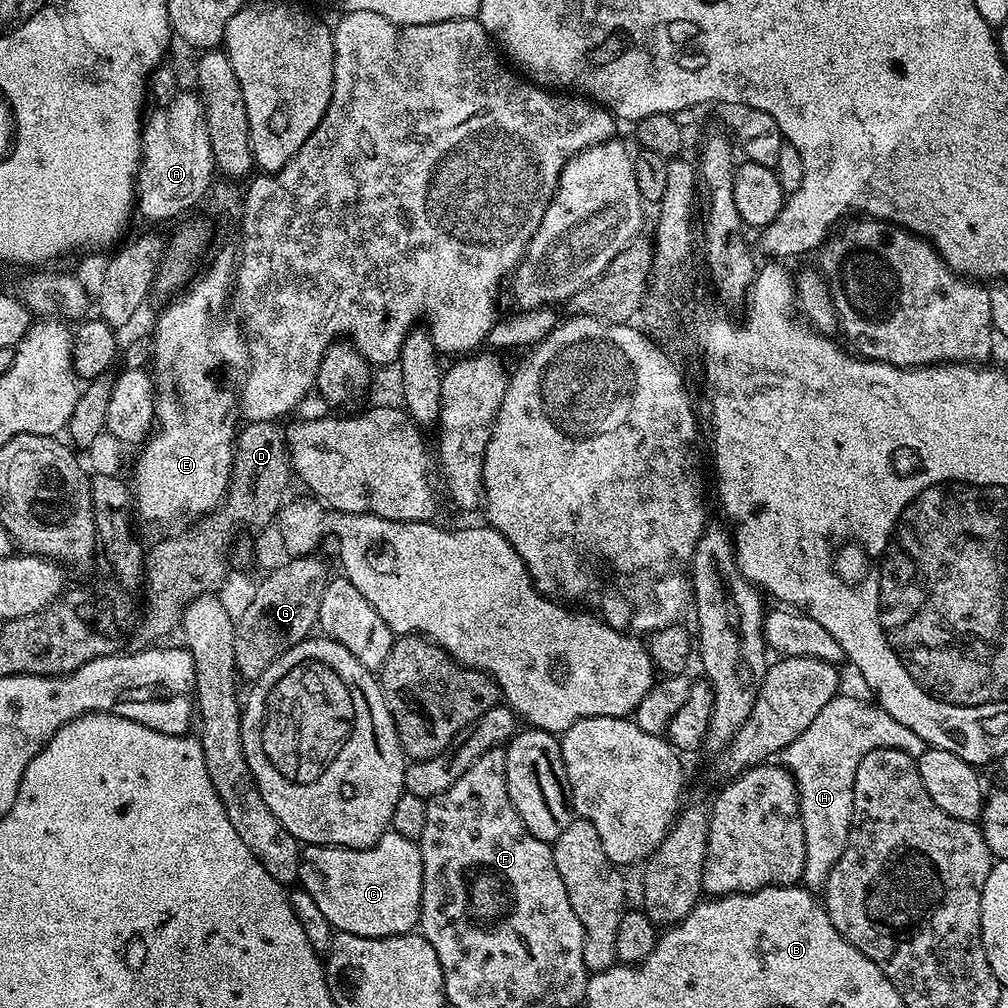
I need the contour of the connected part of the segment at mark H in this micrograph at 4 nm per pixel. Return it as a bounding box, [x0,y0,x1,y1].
[782,694,925,890]

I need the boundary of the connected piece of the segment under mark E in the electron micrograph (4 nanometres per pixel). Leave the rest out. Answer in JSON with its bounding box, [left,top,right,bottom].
[130,252,250,524]

